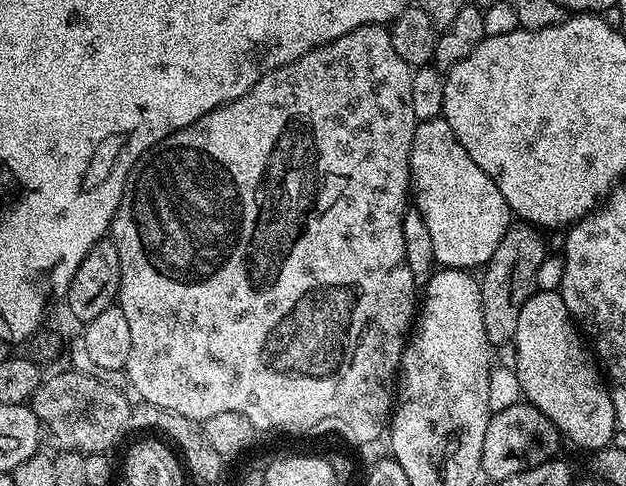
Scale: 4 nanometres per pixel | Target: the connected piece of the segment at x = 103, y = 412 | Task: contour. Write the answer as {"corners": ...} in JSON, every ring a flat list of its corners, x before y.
{"corners":[[73,371,54,373,45,378,28,404,36,415,38,425,42,429,42,437,54,448,54,451,64,453,105,453,111,452,110,448,128,433,128,415,132,408,132,401,125,397,123,390,102,382,92,374,78,374]]}

